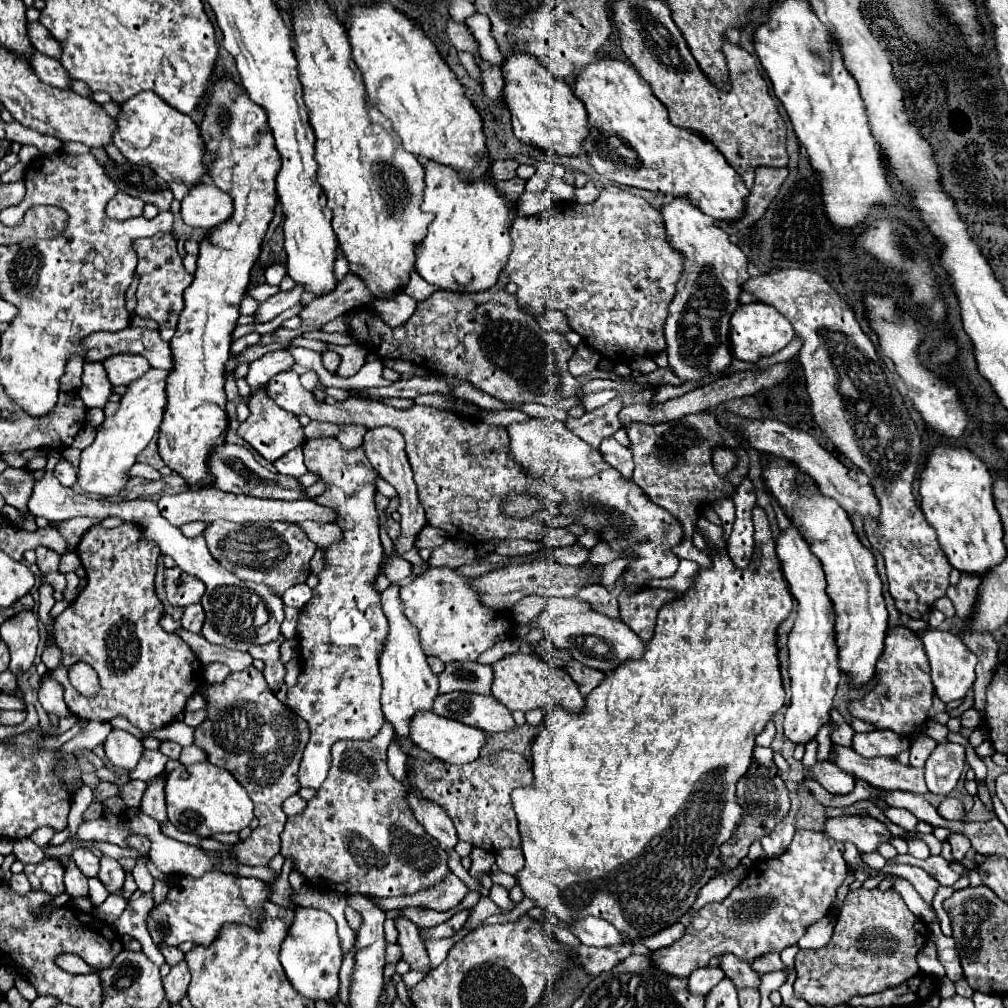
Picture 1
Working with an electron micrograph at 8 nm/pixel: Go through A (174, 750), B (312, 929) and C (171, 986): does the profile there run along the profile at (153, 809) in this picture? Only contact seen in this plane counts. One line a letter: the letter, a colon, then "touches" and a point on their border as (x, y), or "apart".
A: apart
B: apart
C: apart

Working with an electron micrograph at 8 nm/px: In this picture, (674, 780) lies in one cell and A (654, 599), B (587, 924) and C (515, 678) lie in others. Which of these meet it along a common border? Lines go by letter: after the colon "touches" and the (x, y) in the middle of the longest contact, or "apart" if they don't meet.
A: touches (656, 616)
B: touches (603, 919)
C: touches (567, 708)

